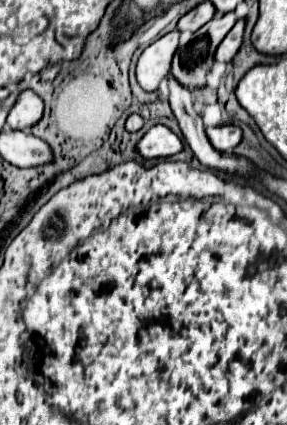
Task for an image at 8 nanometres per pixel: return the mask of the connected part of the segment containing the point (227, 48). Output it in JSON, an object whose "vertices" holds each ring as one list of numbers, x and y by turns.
{"vertices":[[238,19,238,23,232,27,232,31,224,37,224,41,218,45,216,51,216,61,220,63,228,63,234,59,234,55,240,49,242,43,242,33,244,33,244,19]]}

